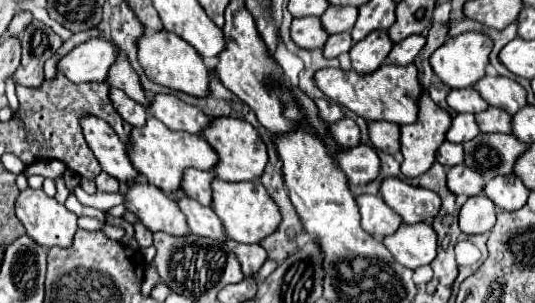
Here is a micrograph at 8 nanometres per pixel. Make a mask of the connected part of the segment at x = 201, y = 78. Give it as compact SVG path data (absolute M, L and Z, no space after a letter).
M166 29L156 31L156 33L144 33L138 39L138 61L148 75L148 79L174 89L174 91L184 91L194 97L202 97L208 91L208 69L202 63L202 57L176 33L170 33Z

